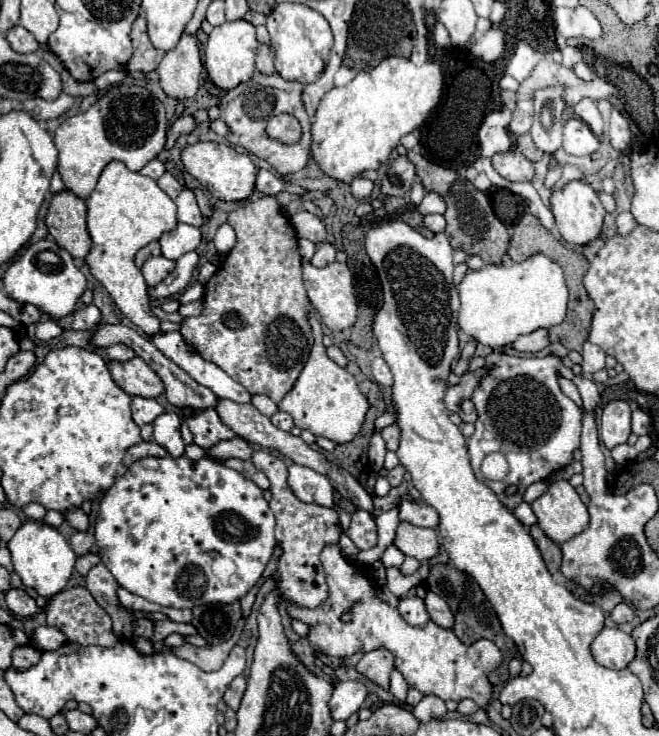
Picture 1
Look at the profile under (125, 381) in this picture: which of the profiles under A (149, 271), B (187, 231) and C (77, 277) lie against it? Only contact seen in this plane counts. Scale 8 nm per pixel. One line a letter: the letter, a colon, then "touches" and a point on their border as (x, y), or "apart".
A: apart
B: apart
C: apart

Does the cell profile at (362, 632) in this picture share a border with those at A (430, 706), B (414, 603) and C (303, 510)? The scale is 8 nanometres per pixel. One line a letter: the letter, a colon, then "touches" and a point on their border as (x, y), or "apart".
A: touches (436, 696)
B: touches (407, 622)
C: touches (325, 581)

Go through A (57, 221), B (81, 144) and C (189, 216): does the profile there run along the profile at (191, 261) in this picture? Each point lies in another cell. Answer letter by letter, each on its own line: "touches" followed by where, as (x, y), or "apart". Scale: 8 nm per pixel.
A: apart
B: apart
C: apart

